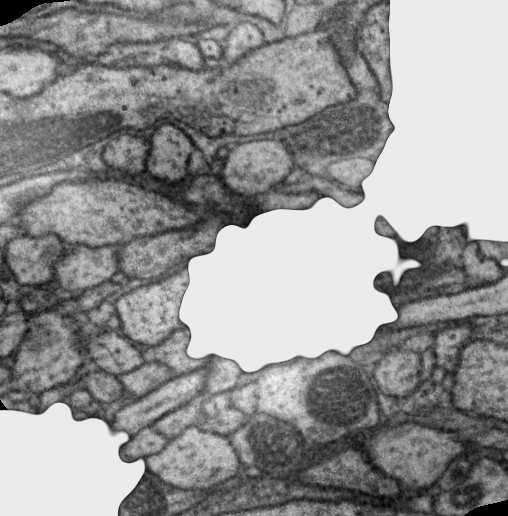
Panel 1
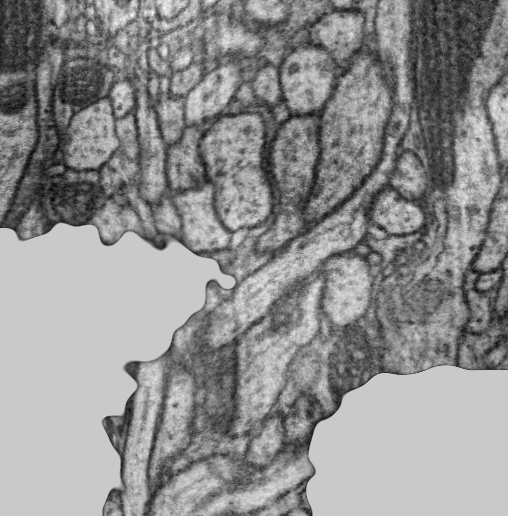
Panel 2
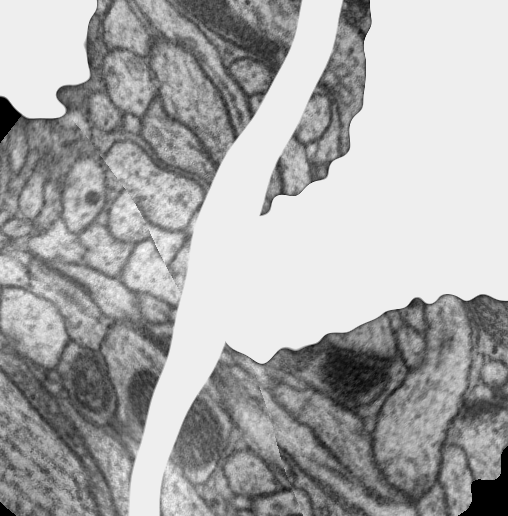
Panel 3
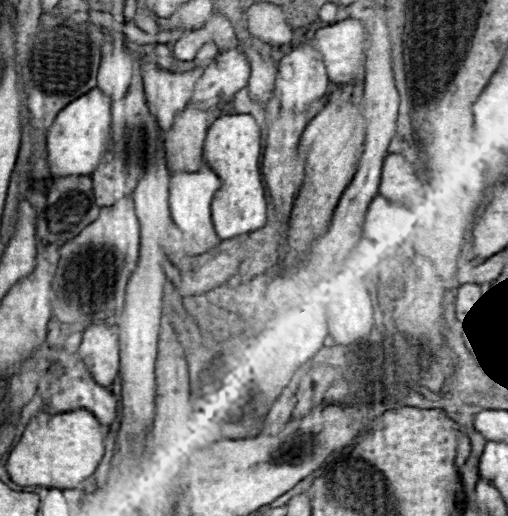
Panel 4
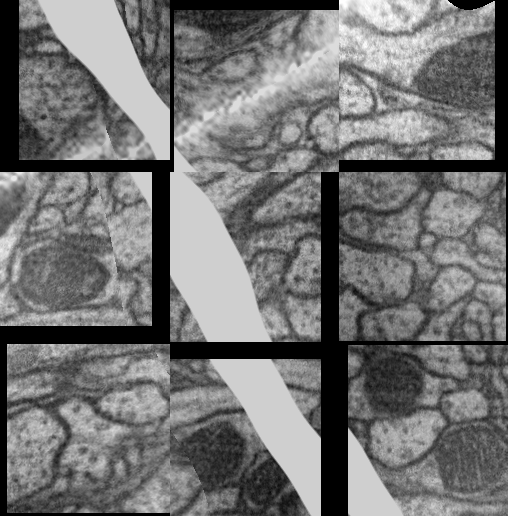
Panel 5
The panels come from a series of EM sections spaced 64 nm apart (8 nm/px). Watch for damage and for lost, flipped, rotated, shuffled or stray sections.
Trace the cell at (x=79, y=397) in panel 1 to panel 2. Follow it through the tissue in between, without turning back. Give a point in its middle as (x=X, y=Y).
(x=182, y=60)

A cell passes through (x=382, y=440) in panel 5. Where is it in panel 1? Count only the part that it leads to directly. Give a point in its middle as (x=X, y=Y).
(x=195, y=459)

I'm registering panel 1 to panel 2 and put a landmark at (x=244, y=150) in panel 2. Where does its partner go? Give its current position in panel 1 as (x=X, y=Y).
(x=151, y=302)

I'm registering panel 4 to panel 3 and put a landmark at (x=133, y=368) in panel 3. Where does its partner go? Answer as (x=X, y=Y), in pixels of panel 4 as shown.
(x=107, y=245)

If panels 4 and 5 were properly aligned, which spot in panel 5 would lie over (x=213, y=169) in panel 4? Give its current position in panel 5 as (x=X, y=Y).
(x=361, y=297)

